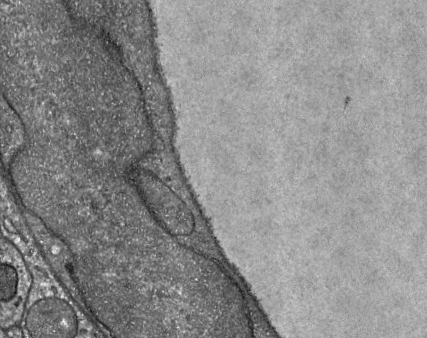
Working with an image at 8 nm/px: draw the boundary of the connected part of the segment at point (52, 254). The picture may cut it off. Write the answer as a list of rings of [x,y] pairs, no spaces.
[[[21,208],[21,211],[36,243],[56,277],[87,316],[92,317],[90,306],[72,275],[74,258],[68,245],[51,232],[34,213],[25,208]]]

